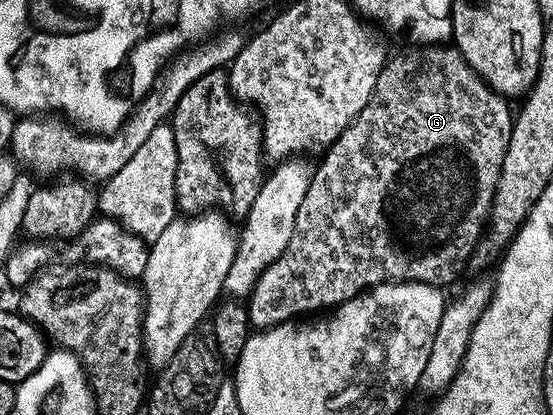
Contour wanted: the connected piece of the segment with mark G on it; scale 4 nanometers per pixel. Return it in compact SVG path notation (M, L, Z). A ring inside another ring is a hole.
M417 44L405 49L409 50L394 58L392 55L386 61L379 72L379 80L375 80L375 92L371 92L371 100L367 100L363 112L359 112L352 124L329 145L324 151L325 159L312 171L307 196L303 196L303 204L299 204L299 216L295 216L295 230L291 232L291 240L287 240L287 248L283 248L279 258L261 273L255 288L247 295L249 324L254 331L269 330L272 326L292 322L298 316L313 316L326 308L341 306L356 294L362 294L369 287L384 282L422 282L445 288L448 287L448 282L453 282L460 276L465 265L470 265L473 251L487 229L489 210L493 206L495 188L499 184L503 156L507 156L507 144L511 140L515 114L512 109L509 111L510 103L469 67L456 46Z

